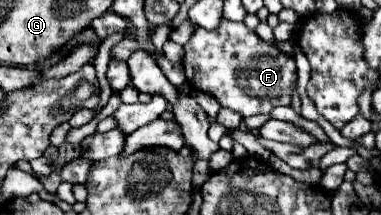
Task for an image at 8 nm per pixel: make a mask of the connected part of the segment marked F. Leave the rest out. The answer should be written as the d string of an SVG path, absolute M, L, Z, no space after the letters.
M224 19L220 23L220 27L214 31L196 27L194 35L184 45L184 49L186 49L186 55L184 55L182 63L184 63L188 83L198 91L214 95L222 107L238 111L242 117L250 117L250 115L268 115L274 107L292 103L292 89L298 79L294 57L288 57L276 45L262 41L244 23L234 23L234 21Z

